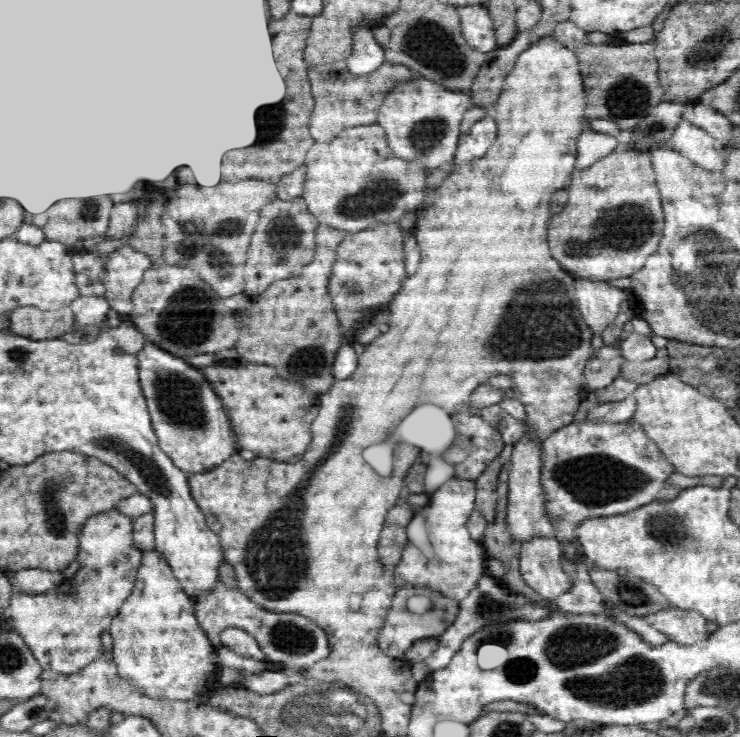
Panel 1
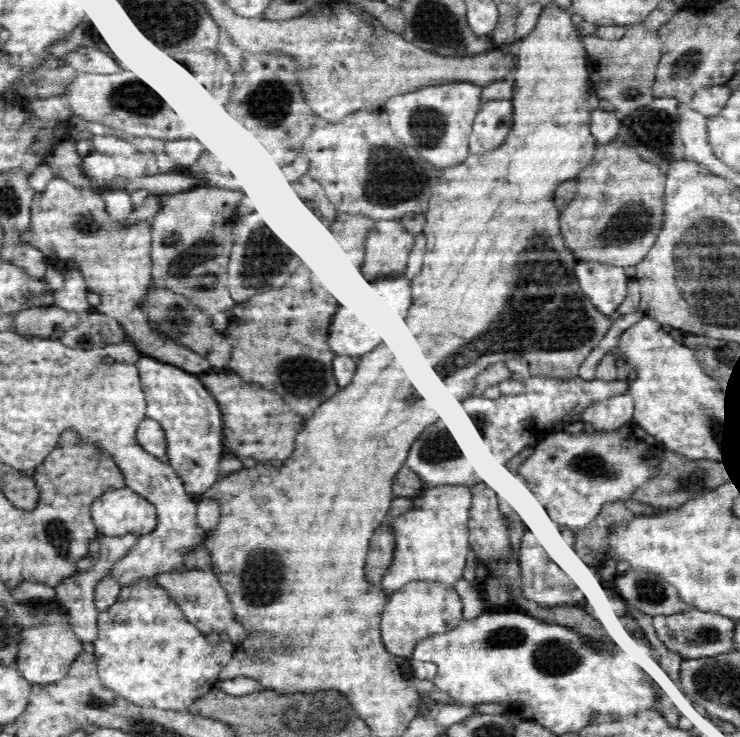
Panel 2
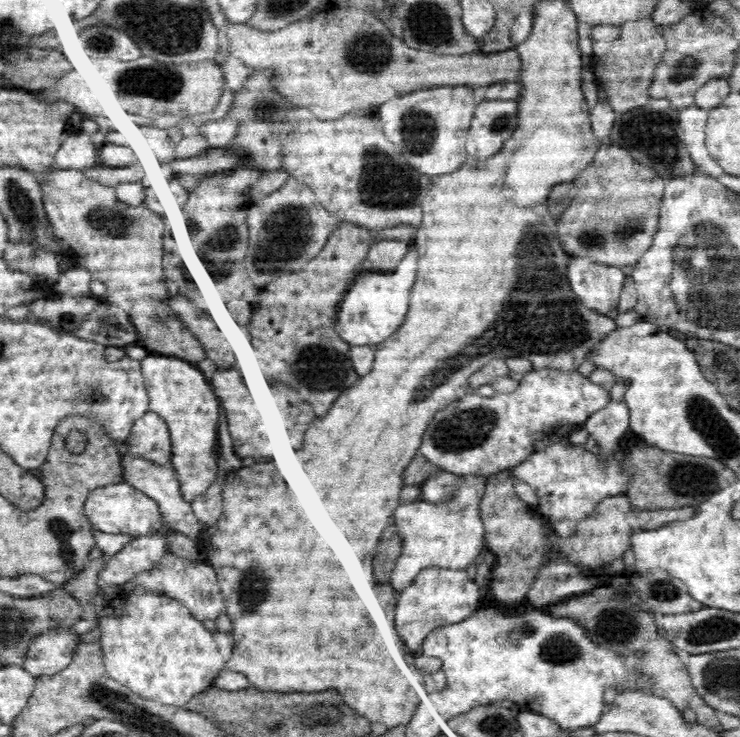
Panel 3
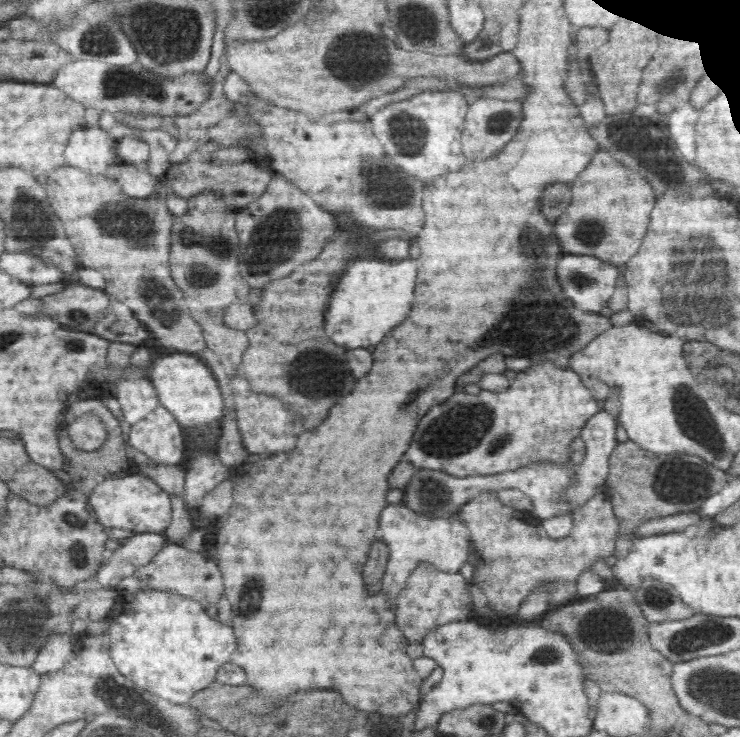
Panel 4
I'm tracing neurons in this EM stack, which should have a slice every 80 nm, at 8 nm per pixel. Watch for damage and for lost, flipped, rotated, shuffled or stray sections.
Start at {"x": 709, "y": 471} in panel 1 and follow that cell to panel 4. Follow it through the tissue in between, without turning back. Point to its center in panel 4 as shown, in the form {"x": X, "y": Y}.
{"x": 664, "y": 410}

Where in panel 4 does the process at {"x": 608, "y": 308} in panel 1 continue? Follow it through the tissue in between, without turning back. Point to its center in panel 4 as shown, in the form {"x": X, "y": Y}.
{"x": 589, "y": 282}

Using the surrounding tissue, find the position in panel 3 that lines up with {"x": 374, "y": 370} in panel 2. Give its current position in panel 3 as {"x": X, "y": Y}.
{"x": 388, "y": 359}

